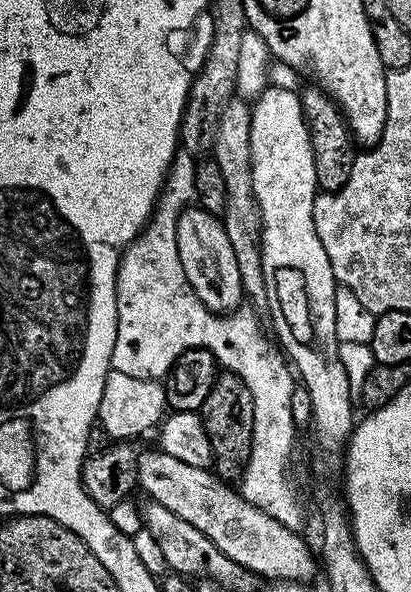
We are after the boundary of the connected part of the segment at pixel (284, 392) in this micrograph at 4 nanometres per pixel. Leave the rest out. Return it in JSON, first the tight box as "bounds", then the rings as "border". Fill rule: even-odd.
{"bounds":[111,150,305,529],"border":[[[178,150],[177,154],[173,156],[173,162],[169,165],[169,173],[165,181],[164,188],[158,198],[156,207],[153,208],[153,213],[149,217],[148,223],[141,231],[140,235],[129,244],[121,253],[121,264],[117,267],[117,336],[115,337],[115,349],[111,353],[111,367],[112,370],[119,373],[127,373],[127,377],[139,377],[140,379],[155,379],[158,381],[164,380],[168,375],[169,370],[173,368],[173,363],[183,354],[187,349],[195,349],[202,347],[217,358],[218,364],[226,371],[233,371],[239,378],[245,382],[247,389],[251,389],[251,401],[255,401],[255,429],[251,433],[251,457],[247,457],[247,465],[245,472],[241,475],[239,480],[239,490],[241,495],[251,505],[258,507],[263,513],[267,513],[267,517],[271,517],[275,521],[279,521],[284,527],[291,527],[294,529],[300,528],[300,523],[305,519],[305,511],[301,508],[301,495],[297,492],[297,483],[293,480],[293,446],[297,443],[297,433],[299,433],[299,426],[292,420],[291,413],[291,397],[292,391],[295,388],[295,375],[291,370],[290,364],[287,362],[284,354],[272,351],[271,348],[265,344],[265,339],[261,336],[261,323],[257,320],[257,315],[253,311],[245,311],[246,309],[238,309],[233,314],[213,314],[208,311],[199,301],[199,297],[191,289],[188,284],[187,277],[184,276],[182,262],[179,261],[179,249],[176,248],[176,222],[179,221],[181,211],[190,206],[197,199],[197,190],[195,189],[195,169],[197,163],[195,157],[185,150]]]}

